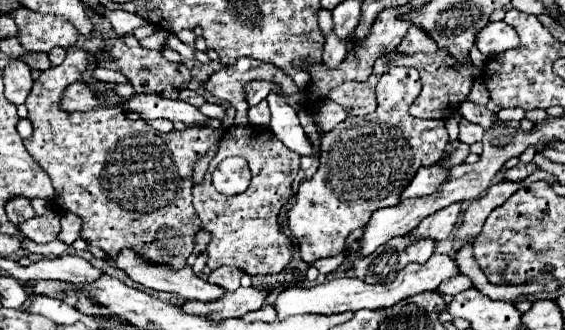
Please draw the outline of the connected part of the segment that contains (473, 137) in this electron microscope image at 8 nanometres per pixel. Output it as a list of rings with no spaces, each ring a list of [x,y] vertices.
[[[462,120],[460,122],[460,140],[466,142],[466,144],[474,144],[478,140],[482,140],[482,134],[484,130],[478,126],[478,124],[472,124],[468,120]]]

